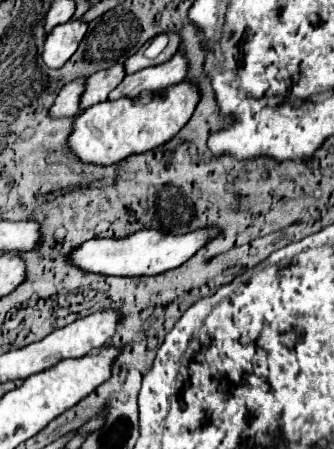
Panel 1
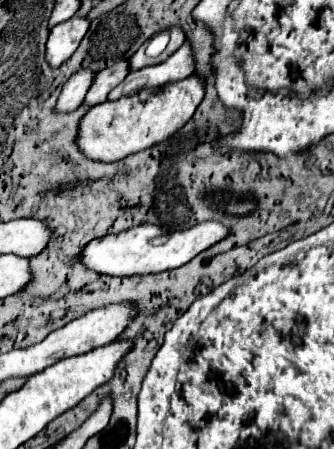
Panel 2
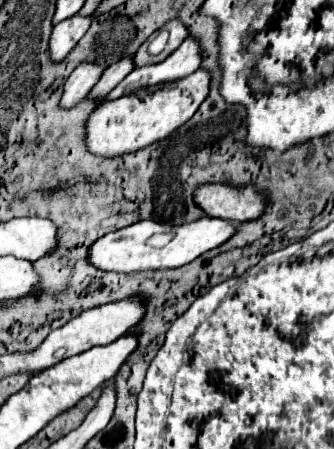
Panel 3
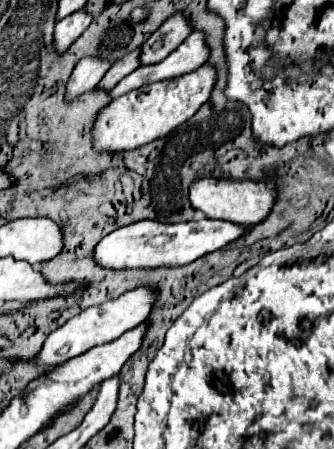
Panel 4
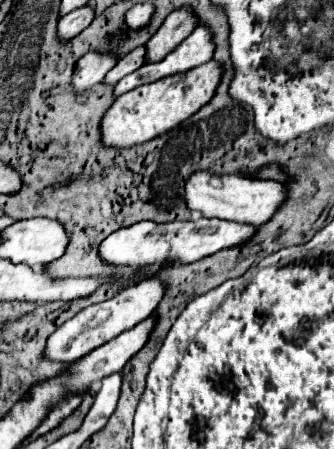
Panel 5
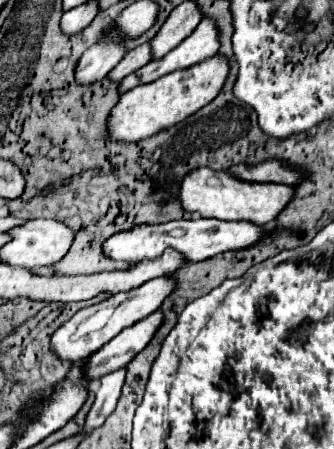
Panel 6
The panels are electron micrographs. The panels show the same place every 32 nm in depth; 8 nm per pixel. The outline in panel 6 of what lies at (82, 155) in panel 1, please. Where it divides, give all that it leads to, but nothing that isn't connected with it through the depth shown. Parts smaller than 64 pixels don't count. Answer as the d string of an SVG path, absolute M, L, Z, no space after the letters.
M216 54L202 64L194 64L192 68L176 70L168 76L162 76L156 82L136 86L122 94L120 102L112 108L108 126L110 126L110 140L122 140L122 142L136 142L144 140L164 128L170 128L172 124L178 124L180 120L188 118L202 106L210 104L222 90L226 78L228 78L230 66L228 58L222 54Z

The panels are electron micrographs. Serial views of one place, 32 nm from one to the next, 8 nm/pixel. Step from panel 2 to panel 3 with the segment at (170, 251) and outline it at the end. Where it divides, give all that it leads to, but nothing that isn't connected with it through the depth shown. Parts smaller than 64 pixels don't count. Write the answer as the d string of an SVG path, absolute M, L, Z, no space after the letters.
M202 218L182 226L158 224L152 220L140 220L132 226L120 228L96 240L90 248L92 264L106 272L136 272L136 270L162 270L162 268L180 268L190 264L208 250L214 250L228 242L236 234L236 226L220 218Z

